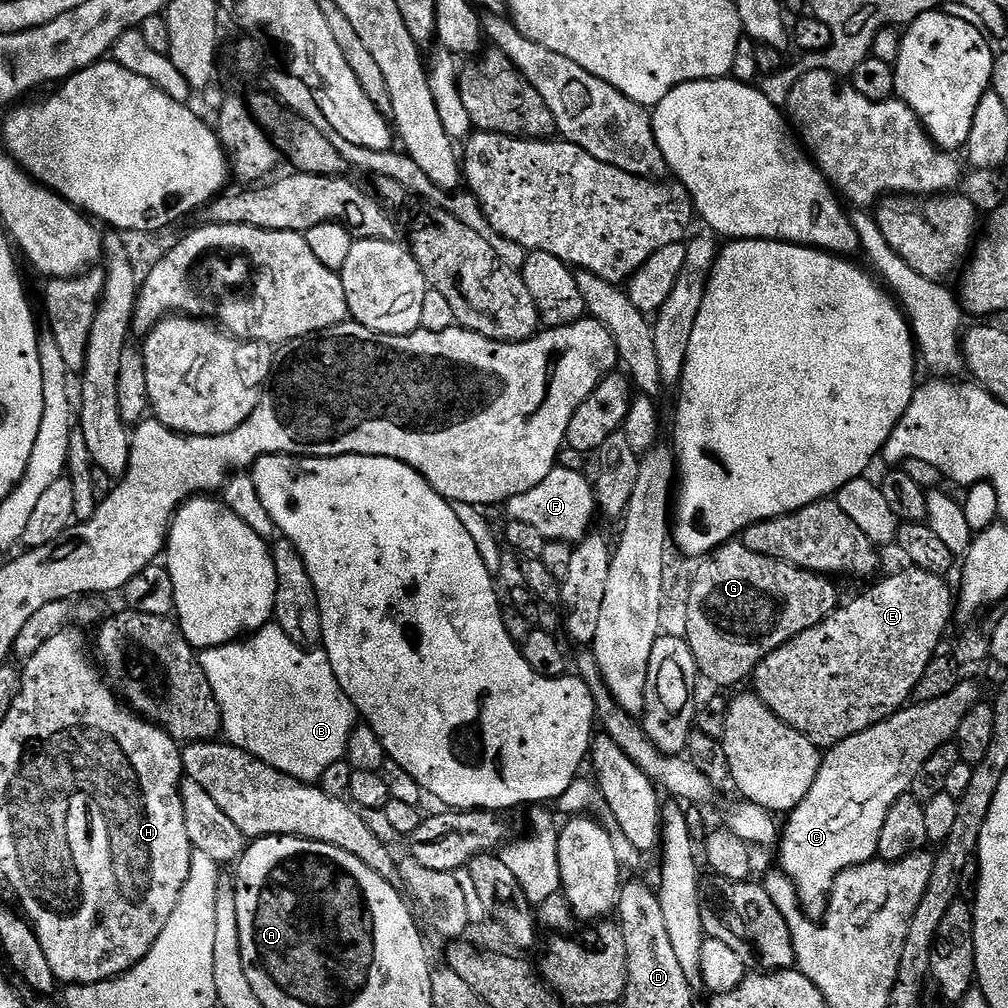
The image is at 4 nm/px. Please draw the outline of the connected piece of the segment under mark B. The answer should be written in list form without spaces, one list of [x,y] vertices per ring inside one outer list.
[[[269,626],[239,642],[205,648],[199,657],[222,710],[222,732],[227,743],[268,764],[275,764],[278,771],[305,782],[319,781],[328,766],[345,759],[352,739],[354,709],[351,698],[342,690],[330,666],[327,652],[299,648],[279,626]]]

